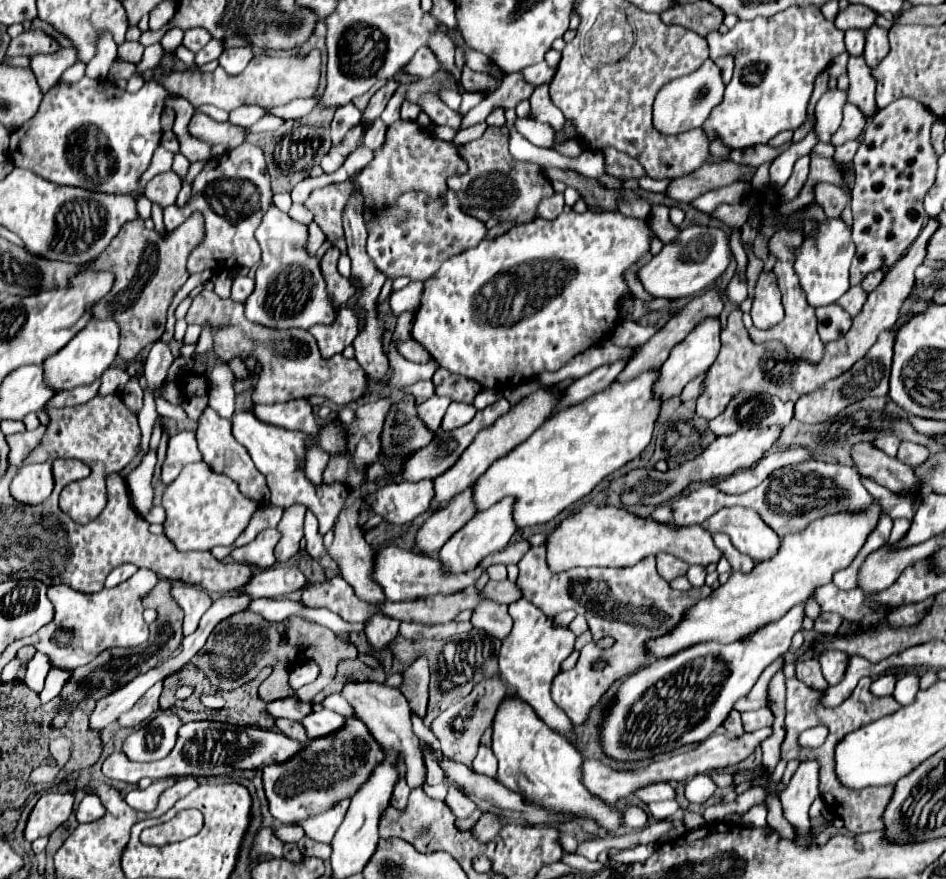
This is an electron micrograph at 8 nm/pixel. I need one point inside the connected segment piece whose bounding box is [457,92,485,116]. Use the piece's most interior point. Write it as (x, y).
(470, 99)

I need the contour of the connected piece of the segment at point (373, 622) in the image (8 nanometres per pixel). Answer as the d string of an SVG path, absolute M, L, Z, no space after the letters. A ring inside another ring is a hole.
M383 614L377 616L377 618L369 618L367 622L367 628L365 628L365 636L367 636L367 644L369 644L369 652L371 654L377 654L381 650L385 650L391 640L397 636L399 632L399 624L397 620L391 620L391 618L385 618Z

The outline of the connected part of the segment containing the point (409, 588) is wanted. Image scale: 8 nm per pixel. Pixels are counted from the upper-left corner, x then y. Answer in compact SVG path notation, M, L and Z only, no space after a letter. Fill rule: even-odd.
M379 546L373 548L373 582L379 584L383 588L383 594L387 600L405 600L405 598L417 598L417 596L429 596L429 594L453 594L457 590L465 590L469 586L475 584L475 580L481 576L481 568L469 570L469 572L461 572L461 574L453 574L449 570L445 570L445 566L437 560L421 554L421 552L409 552L397 546ZM417 556L417 560L413 560ZM417 564L417 572L415 566Z

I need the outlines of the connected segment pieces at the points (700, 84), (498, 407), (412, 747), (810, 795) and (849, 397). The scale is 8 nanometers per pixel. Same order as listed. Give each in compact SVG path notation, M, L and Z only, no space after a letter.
M705 60L699 70L679 80L665 84L659 94L655 96L653 104L653 126L661 134L683 134L687 130L699 128L711 114L711 110L723 100L725 84L721 80L721 70L715 66L713 60Z
M501 398L501 400L497 400L493 406L487 406L485 410L477 412L475 418L473 418L473 422L465 424L463 428L457 428L457 430L451 430L451 432L437 430L437 438L429 444L429 448L419 450L417 454L413 454L413 458L409 458L409 462L405 462L405 470L401 470L401 474L397 474L397 478L389 478L389 482L391 482L391 480L393 480L393 482L419 482L419 480L423 480L423 478L437 478L439 474L443 474L445 470L449 470L449 468L459 460L459 456L461 456L463 450L473 442L473 438L475 438L475 434L477 434L479 430L483 430L485 426L491 426L491 424L493 424L501 414L505 414L509 408L511 408L511 404L509 404L505 398Z
M347 682L341 690L341 696L357 710L357 716L365 722L371 736L381 746L393 746L393 750L401 752L407 772L405 780L411 788L423 786L425 782L425 766L423 766L423 754L419 746L419 738L411 730L411 714L409 706L405 706L405 698L401 698L401 692L397 688L375 684L375 682Z
M805 760L799 764L799 768L793 774L791 782L787 784L785 792L777 792L777 796L783 802L785 818L795 826L795 830L799 834L797 844L813 844L813 840L809 840L807 832L811 828L809 806L819 796L817 786L819 786L819 762Z
M883 332L869 354L861 358L853 368L849 368L845 374L839 378L833 378L831 382L825 382L819 390L805 394L797 400L795 404L795 418L805 422L805 424L817 424L823 422L835 414L839 414L843 408L849 404L863 400L867 396L887 396L889 392L889 370L891 370L891 358L893 358L893 342L895 342L895 332Z

